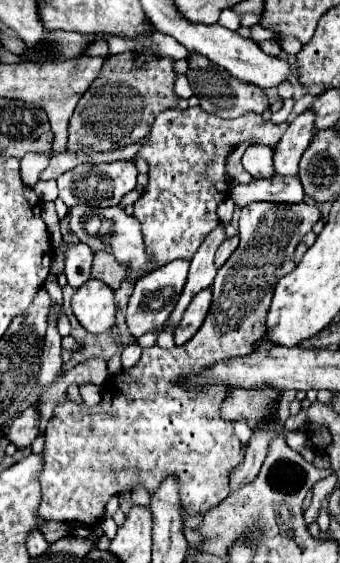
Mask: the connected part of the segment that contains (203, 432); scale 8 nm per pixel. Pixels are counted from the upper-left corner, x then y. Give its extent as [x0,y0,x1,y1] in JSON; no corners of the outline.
[37,202,321,528]

